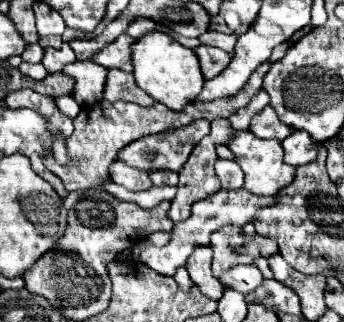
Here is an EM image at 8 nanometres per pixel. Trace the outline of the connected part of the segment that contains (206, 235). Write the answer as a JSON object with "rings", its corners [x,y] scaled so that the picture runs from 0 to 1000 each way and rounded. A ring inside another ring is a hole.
{"rings":[[[692,584],[692,590],[640,590],[616,609],[605,609],[599,621],[581,621],[558,640],[558,689],[523,689],[512,696],[512,727],[500,733],[500,745],[483,764],[424,764],[401,807],[413,820],[424,820],[430,832],[442,832],[459,851],[483,851],[483,857],[506,857],[517,826],[535,826],[541,801],[552,795],[564,758],[610,758],[610,727],[645,702],[703,702],[727,683],[738,683],[738,665],[785,634],[802,634],[808,609],[750,609],[733,602],[715,584]]]}

